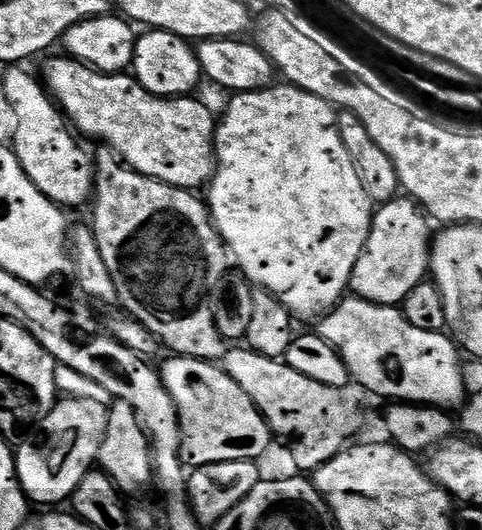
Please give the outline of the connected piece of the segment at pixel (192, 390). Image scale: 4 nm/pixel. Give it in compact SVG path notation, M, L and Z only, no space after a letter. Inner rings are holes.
M198 358L169 359L159 372L176 405L180 457L185 467L226 460L256 461L272 443L272 433L250 396L219 365Z

